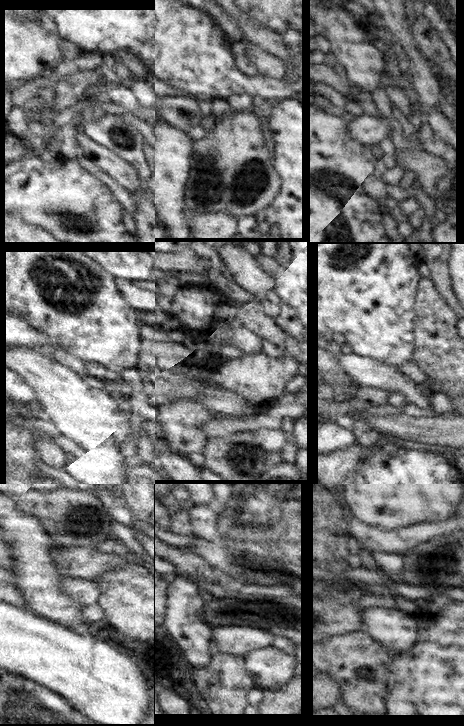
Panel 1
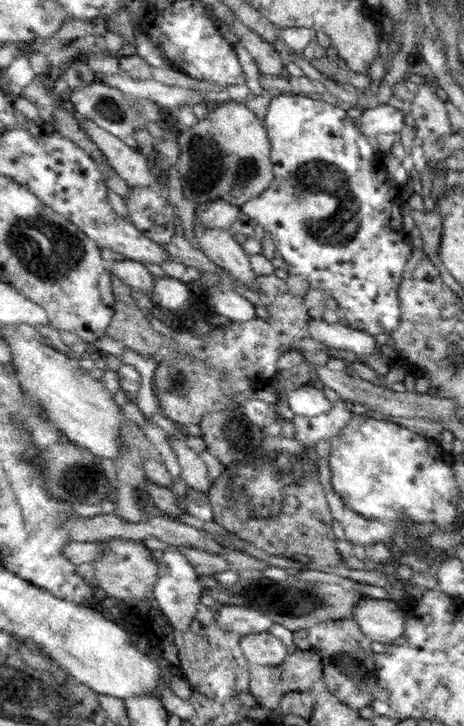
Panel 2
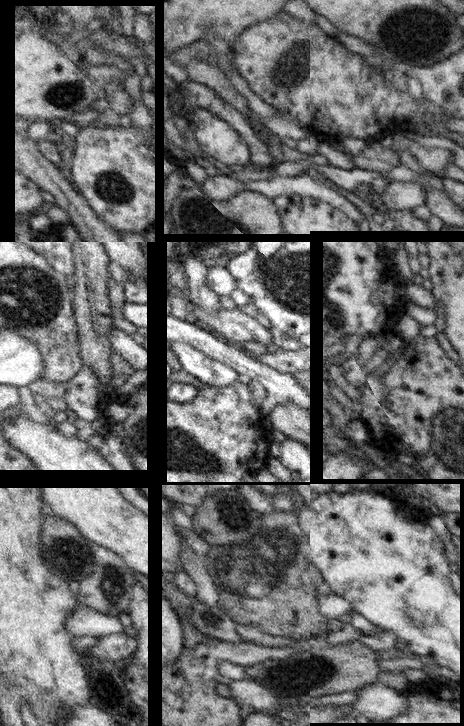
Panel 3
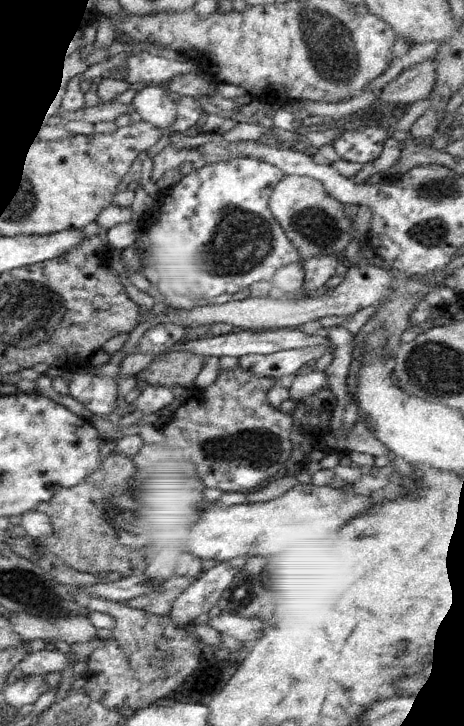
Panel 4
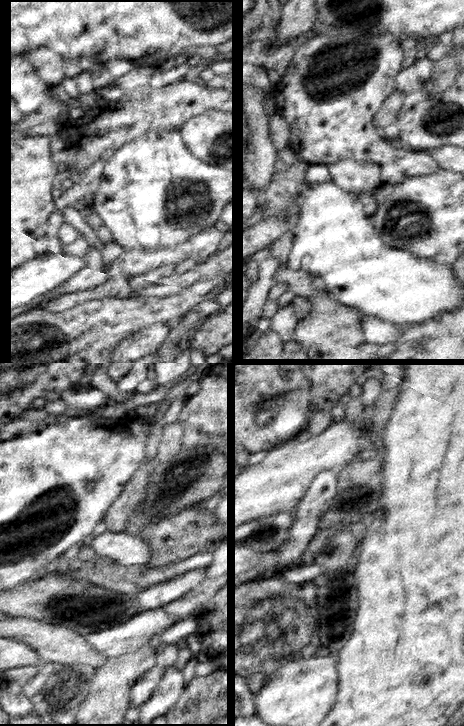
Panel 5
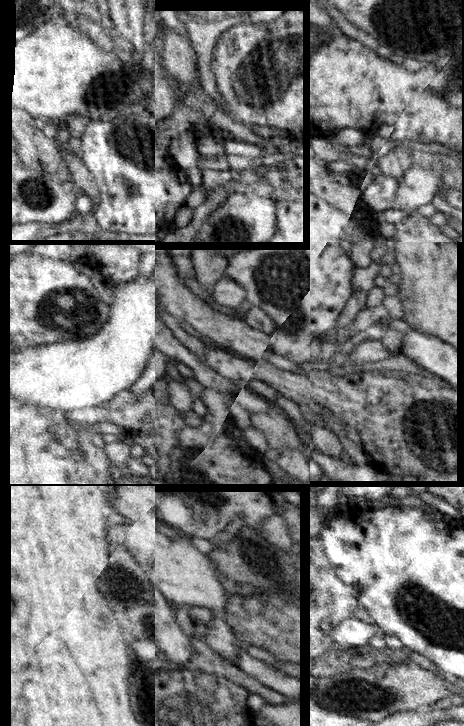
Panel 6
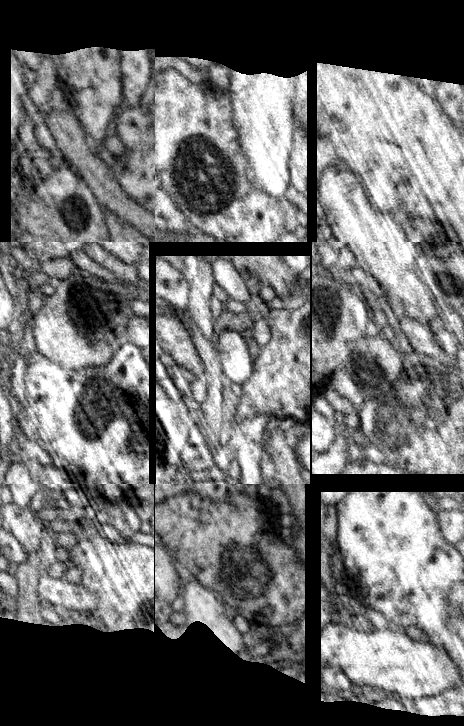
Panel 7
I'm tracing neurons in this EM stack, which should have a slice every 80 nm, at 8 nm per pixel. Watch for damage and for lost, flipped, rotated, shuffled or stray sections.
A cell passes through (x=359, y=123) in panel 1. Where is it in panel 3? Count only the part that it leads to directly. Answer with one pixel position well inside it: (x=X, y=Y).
(x=408, y=195)

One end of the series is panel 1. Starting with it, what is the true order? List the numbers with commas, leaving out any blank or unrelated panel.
1, 2, 7, 3, 4, 6, 5

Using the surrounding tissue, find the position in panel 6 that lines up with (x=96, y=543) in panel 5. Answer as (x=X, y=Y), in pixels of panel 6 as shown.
(x=366, y=629)

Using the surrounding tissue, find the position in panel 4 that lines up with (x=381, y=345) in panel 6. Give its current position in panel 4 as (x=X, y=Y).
(x=116, y=254)

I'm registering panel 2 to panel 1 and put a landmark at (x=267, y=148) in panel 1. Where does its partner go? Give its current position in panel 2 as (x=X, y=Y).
(x=264, y=142)

